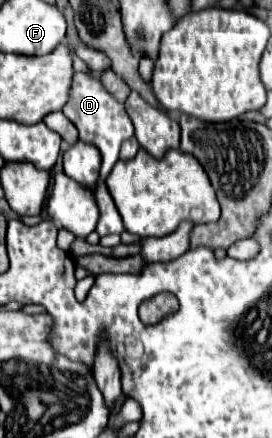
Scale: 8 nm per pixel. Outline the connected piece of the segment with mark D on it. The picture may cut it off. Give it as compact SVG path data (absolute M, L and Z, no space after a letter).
M75 72L73 82L71 82L71 92L69 100L63 106L63 114L77 126L79 130L79 140L95 144L103 156L103 166L101 166L101 178L105 180L115 162L119 160L119 152L123 140L129 140L133 136L133 124L123 108L121 102L117 102L101 84L99 76L93 72Z

